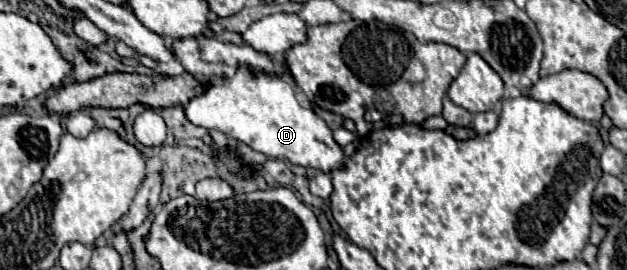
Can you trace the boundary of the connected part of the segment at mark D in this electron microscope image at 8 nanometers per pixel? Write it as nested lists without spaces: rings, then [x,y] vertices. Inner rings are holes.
[[[241,65],[231,79],[211,79],[205,95],[187,103],[185,115],[193,125],[217,129],[231,139],[247,143],[251,149],[273,159],[289,159],[293,165],[313,167],[323,173],[345,167],[345,153],[333,139],[327,123],[311,109],[301,107],[289,81],[261,73],[253,77],[249,67]]]

